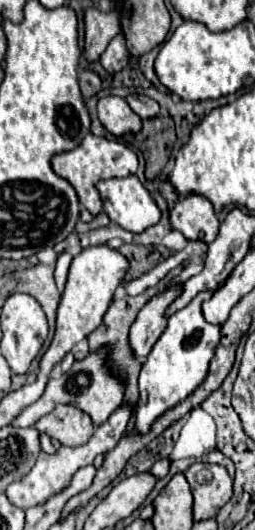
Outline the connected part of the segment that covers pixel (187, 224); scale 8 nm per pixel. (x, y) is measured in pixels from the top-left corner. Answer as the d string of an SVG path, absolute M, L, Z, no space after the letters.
M187 194L185 198L181 198L173 210L171 210L171 226L179 232L185 234L187 240L203 240L203 242L213 242L217 238L217 232L219 232L219 220L217 220L217 214L213 210L213 204L201 196L201 194Z

